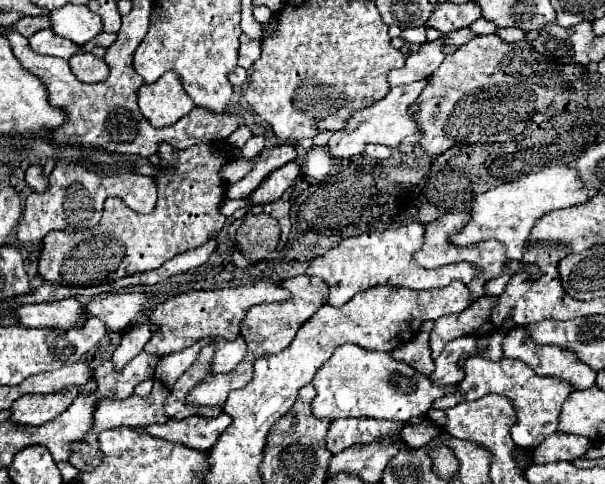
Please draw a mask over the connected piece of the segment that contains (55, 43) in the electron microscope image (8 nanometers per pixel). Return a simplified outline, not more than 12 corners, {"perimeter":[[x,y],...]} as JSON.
{"perimeter":[[52,28],[36,32],[32,50],[68,60],[78,52],[74,42],[60,38]]}

